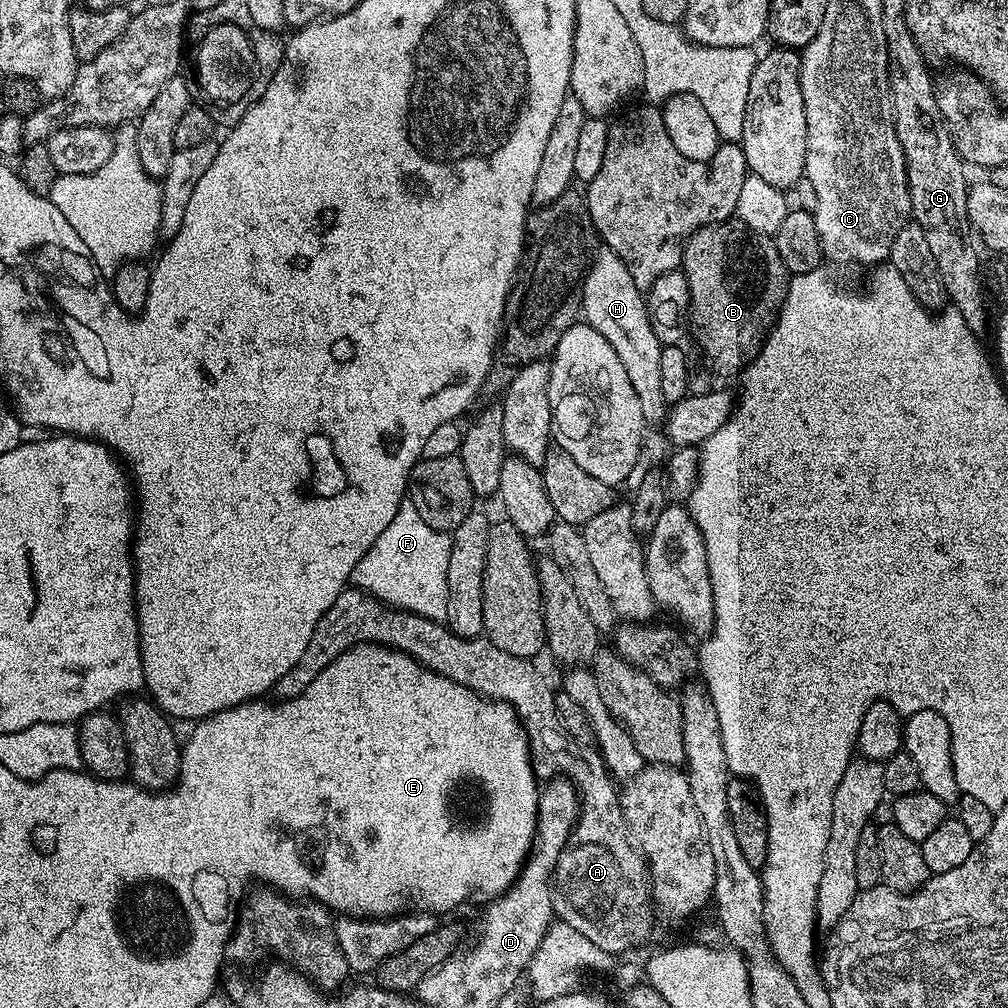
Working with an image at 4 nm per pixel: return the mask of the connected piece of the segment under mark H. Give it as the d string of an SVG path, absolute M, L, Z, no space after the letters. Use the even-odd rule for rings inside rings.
M607 250L595 253L584 276L584 292L580 296L583 319L610 346L614 346L614 354L626 369L626 376L638 394L638 403L642 406L642 418L645 425L663 425L668 417L670 407L668 400L662 398L661 365L659 361L661 342L658 334L654 334L654 326L650 326L648 302L645 293L634 286L634 278L630 278L630 270L626 270L626 262L618 258L618 254Z

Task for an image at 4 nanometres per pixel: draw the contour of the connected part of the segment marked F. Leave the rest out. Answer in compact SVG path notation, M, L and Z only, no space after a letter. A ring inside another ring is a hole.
M405 498L390 526L378 534L374 546L358 558L351 583L361 592L369 592L376 600L405 614L421 616L437 622L447 621L446 570L450 570L451 535L434 530L422 522L422 514L414 510L411 500Z

